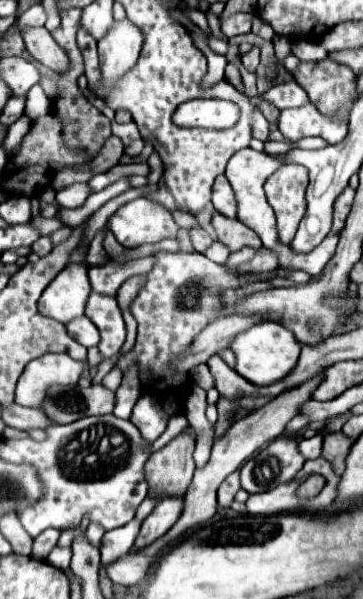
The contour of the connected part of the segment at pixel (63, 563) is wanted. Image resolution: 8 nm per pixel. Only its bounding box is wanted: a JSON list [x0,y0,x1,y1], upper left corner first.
[47,546,72,569]

